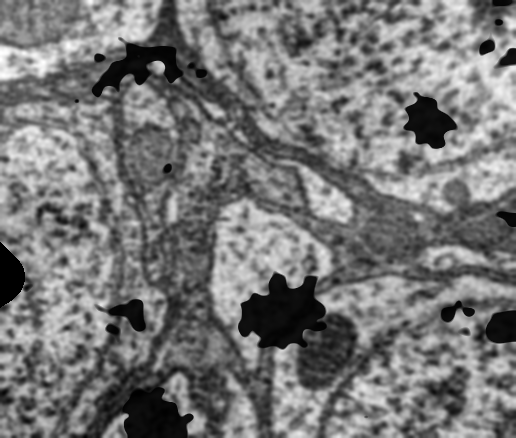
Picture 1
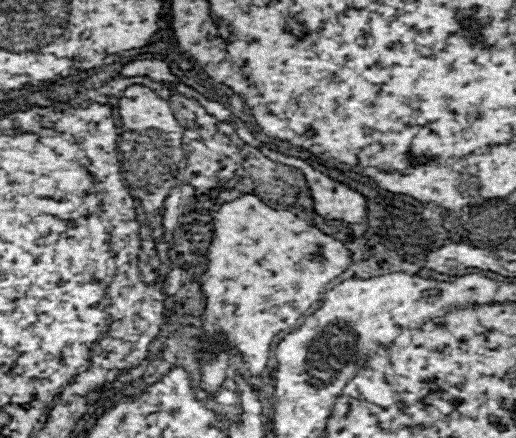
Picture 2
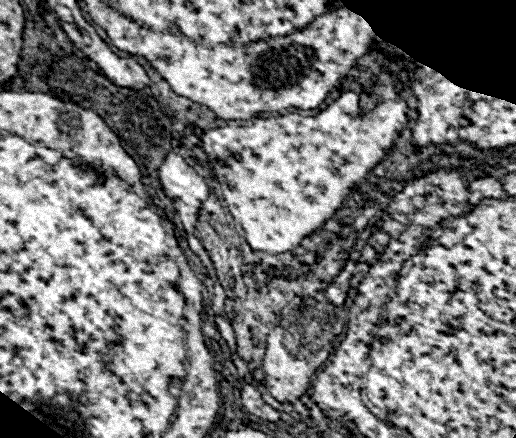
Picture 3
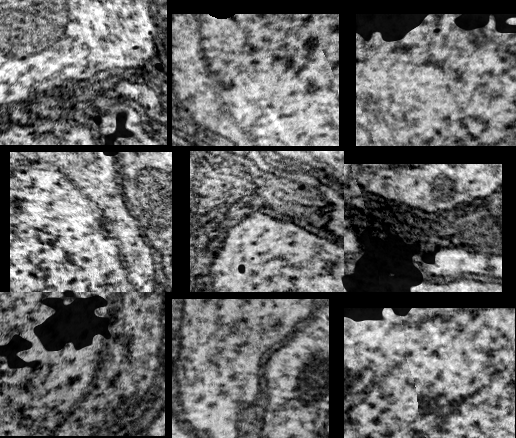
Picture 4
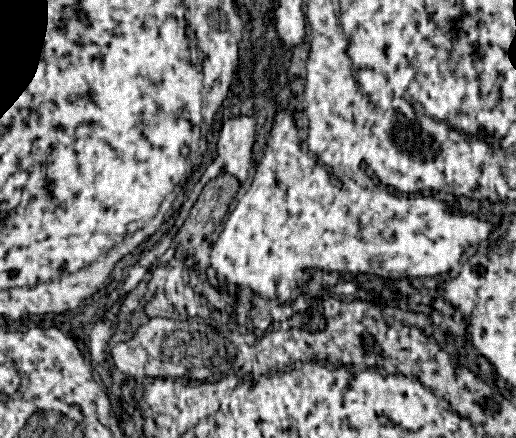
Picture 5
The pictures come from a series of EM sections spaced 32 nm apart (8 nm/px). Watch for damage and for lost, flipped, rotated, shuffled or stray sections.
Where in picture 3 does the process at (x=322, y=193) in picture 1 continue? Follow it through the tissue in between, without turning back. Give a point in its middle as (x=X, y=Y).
(x=185, y=187)

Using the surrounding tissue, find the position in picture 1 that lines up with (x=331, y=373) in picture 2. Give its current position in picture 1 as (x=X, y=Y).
(x=326, y=374)

